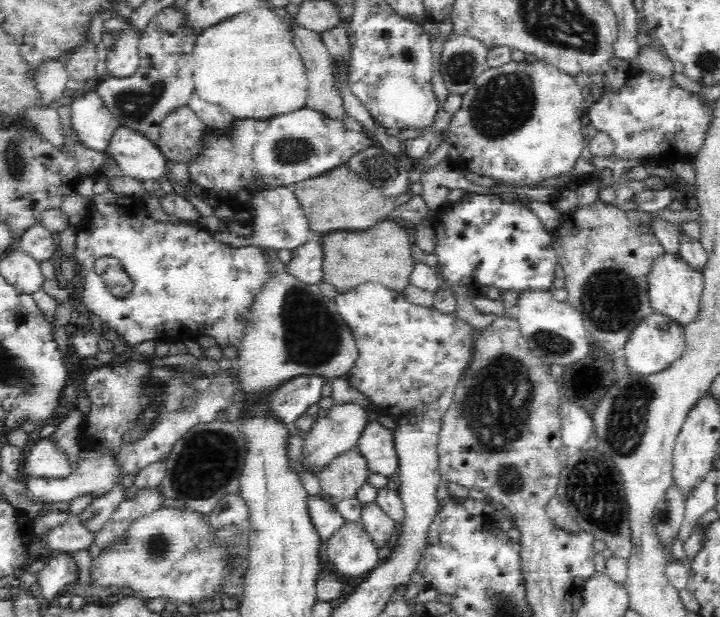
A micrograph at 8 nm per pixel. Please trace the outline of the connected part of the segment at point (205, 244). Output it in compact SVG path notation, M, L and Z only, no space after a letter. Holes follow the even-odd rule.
M110 189L94 195L91 204L90 215L76 231L78 239L74 258L77 269L85 277L83 302L90 311L100 316L110 329L116 331L132 347L150 340L196 339L205 335L214 337L220 347L234 347L238 343L242 315L250 307L251 299L262 286L267 272L266 260L258 252L258 247L232 247L216 242L212 232L207 229L192 228L192 223L155 220L148 214L148 210L136 206L134 196L117 194ZM102 257L118 258L122 267L126 268L126 273L133 282L133 290L126 299L112 295L97 275L96 264Z

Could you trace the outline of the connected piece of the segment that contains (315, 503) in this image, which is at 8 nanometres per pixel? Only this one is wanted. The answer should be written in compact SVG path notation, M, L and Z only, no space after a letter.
M320 495L309 496L310 516L318 529L322 540L326 542L334 533L345 528L350 522L345 520L336 507L330 503L330 499Z

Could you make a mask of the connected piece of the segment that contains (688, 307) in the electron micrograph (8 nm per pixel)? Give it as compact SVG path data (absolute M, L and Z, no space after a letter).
M667 253L650 272L649 298L654 313L668 317L684 329L692 326L702 312L703 274L693 270L681 255Z

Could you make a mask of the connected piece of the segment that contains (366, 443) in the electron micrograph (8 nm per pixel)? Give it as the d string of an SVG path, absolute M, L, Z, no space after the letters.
M377 420L367 424L357 445L367 458L370 471L390 478L398 470L399 456L395 440L395 429L385 428Z

